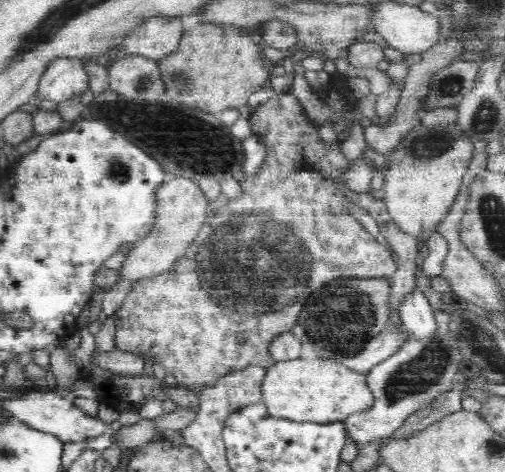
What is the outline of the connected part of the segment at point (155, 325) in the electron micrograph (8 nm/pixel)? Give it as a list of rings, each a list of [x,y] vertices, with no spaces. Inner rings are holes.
[[[287,91],[278,94],[276,97],[269,99],[251,113],[249,118],[253,135],[260,134],[265,145],[267,145],[267,159],[259,170],[240,183],[243,188],[241,196],[233,199],[227,205],[221,207],[217,212],[208,209],[207,221],[203,223],[199,234],[191,241],[183,256],[176,260],[168,271],[161,272],[160,275],[149,276],[146,279],[140,279],[133,283],[130,293],[126,295],[120,309],[115,311],[115,322],[117,330],[115,333],[116,349],[122,352],[129,352],[144,358],[144,361],[152,366],[157,363],[164,367],[166,374],[170,374],[178,384],[188,387],[189,391],[200,393],[212,387],[216,381],[224,378],[233,372],[243,371],[244,367],[258,366],[270,367],[275,365],[275,360],[270,354],[271,344],[278,335],[292,331],[296,325],[298,315],[300,315],[300,303],[304,299],[298,299],[298,289],[306,289],[308,283],[316,291],[328,282],[336,278],[354,277],[354,278],[384,278],[385,281],[390,279],[395,273],[397,263],[395,262],[394,253],[387,246],[378,243],[375,237],[358,221],[358,218],[352,215],[348,208],[348,199],[342,191],[346,187],[344,182],[344,173],[350,167],[350,160],[340,153],[340,143],[337,141],[334,145],[324,145],[318,134],[318,126],[314,125],[304,114],[302,104],[298,98],[294,97]]]

